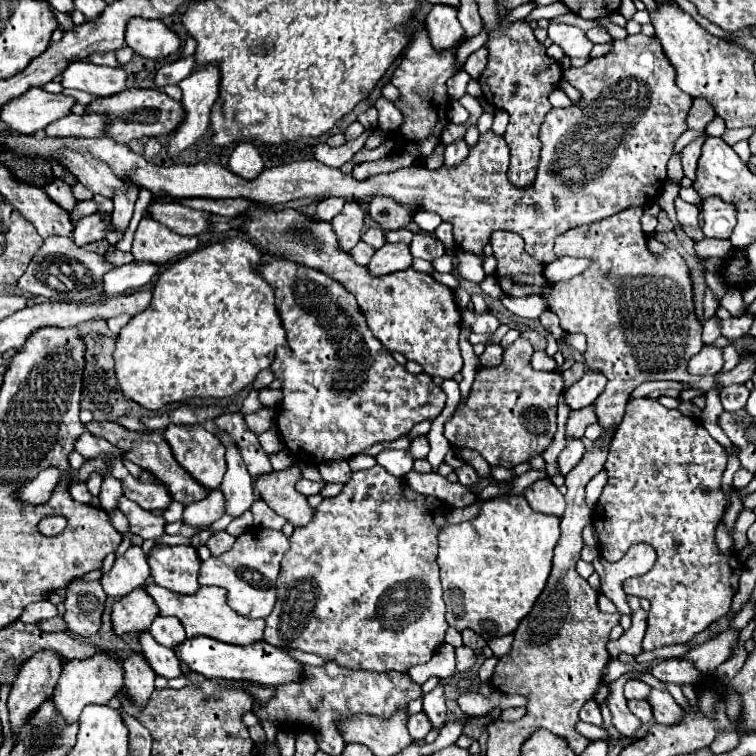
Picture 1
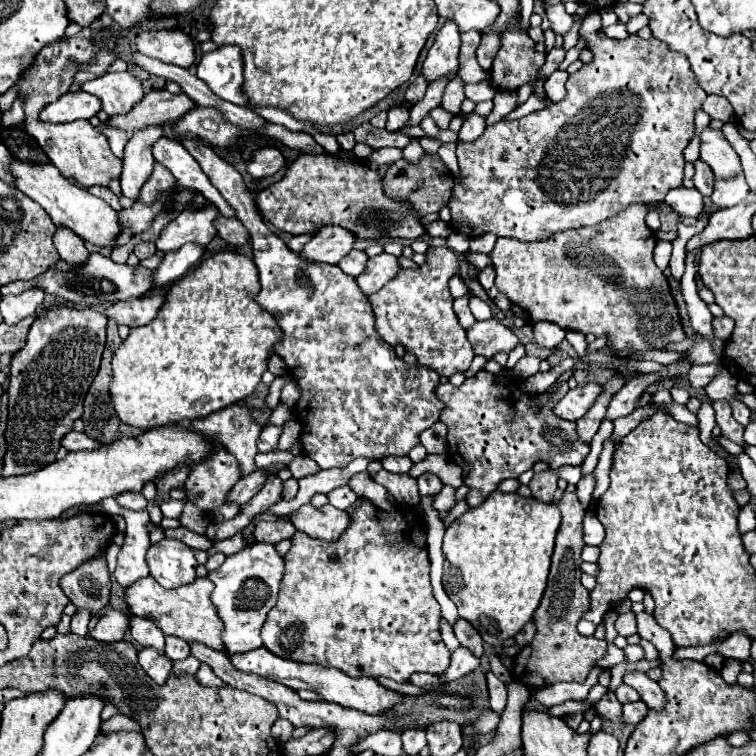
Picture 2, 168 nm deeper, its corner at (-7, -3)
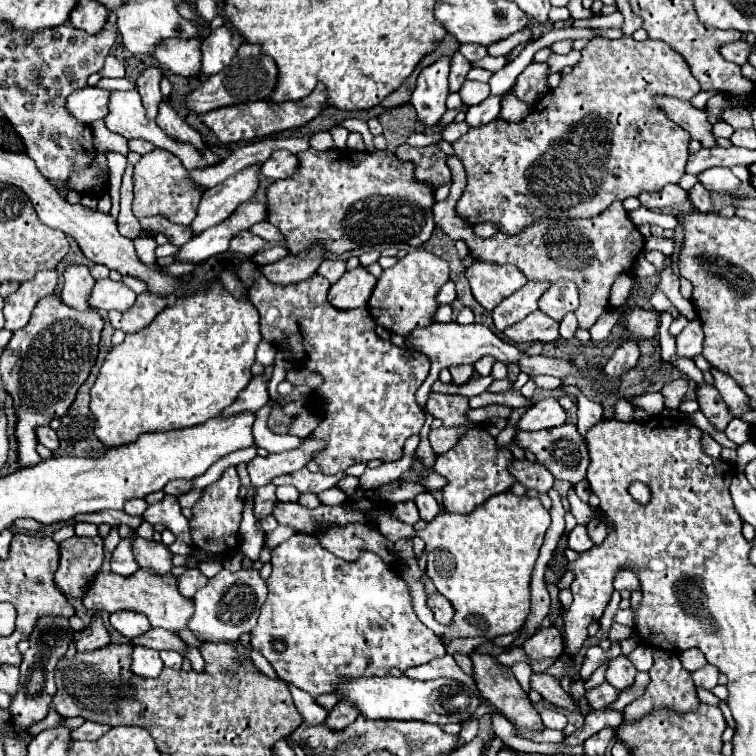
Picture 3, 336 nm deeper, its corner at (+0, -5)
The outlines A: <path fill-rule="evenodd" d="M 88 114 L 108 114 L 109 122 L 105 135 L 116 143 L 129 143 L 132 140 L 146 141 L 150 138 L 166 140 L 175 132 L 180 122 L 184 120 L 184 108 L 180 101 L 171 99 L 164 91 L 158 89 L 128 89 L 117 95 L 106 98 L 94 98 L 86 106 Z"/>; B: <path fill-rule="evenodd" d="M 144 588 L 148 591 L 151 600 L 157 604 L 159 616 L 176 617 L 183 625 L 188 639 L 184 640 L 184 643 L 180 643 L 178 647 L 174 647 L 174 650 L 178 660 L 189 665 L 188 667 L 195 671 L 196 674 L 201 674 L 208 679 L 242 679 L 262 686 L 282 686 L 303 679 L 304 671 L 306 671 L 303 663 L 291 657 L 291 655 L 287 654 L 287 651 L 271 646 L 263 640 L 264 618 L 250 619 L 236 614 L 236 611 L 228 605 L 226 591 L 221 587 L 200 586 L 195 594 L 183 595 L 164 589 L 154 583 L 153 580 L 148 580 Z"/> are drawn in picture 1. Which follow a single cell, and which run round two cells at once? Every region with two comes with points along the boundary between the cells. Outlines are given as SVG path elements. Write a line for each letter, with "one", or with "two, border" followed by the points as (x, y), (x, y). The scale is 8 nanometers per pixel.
A: one
B: two, border (188, 638), (192, 635), (206, 635), (223, 642), (243, 645), (262, 640)

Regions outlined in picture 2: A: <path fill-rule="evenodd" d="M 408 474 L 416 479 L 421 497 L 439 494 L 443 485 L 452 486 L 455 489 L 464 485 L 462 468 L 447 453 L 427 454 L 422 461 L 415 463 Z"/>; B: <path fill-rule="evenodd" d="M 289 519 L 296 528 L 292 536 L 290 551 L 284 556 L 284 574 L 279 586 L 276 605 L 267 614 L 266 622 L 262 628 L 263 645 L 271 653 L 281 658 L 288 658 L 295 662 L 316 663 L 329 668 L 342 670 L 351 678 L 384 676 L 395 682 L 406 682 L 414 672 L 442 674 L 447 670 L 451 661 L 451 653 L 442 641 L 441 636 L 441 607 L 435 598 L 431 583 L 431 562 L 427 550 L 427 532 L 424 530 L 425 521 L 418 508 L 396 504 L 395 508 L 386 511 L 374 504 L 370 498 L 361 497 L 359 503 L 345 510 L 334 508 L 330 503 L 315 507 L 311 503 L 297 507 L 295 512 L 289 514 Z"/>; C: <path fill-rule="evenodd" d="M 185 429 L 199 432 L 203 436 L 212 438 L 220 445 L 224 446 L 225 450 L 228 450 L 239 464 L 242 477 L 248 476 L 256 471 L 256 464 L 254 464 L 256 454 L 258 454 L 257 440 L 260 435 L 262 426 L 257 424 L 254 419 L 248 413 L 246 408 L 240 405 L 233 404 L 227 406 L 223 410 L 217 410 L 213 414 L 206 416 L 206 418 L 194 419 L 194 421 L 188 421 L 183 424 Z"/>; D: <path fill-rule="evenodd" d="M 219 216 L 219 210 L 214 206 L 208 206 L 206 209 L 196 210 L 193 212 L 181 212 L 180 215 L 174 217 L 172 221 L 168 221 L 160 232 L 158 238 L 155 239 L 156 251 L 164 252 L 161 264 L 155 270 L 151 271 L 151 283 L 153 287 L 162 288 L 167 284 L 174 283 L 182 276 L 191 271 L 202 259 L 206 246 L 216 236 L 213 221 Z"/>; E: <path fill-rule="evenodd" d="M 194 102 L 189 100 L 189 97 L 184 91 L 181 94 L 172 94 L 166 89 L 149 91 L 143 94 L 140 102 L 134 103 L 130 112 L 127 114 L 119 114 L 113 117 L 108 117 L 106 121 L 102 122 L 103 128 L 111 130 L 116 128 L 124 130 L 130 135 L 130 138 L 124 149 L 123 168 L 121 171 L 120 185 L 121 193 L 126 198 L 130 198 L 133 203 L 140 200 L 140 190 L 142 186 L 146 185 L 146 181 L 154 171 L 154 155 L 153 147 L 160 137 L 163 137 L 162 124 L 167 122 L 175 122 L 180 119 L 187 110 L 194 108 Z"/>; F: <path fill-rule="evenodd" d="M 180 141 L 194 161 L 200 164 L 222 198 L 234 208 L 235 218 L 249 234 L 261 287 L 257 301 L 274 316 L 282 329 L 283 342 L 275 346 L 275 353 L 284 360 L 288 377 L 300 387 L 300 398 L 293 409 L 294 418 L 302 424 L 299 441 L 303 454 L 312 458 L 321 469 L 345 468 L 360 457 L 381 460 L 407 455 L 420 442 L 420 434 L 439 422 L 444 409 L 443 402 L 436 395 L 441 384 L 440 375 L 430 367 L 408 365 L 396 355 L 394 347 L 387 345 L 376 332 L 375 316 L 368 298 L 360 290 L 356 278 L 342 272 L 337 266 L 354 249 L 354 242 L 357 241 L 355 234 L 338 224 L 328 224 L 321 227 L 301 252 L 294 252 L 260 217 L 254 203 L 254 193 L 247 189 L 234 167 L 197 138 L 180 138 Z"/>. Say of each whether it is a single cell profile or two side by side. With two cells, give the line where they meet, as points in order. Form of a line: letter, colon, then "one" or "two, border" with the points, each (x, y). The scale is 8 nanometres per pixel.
A: two, border (415, 478), (420, 473), (428, 471), (433, 473), (442, 485)
B: two, border (346, 511), (348, 517), (346, 527), (332, 541), (312, 537), (307, 533), (297, 531)
C: one
D: two, border (205, 247), (188, 242), (165, 254)
E: two, border (160, 125), (149, 125), (138, 129), (130, 135)
F: two, border (298, 253), (314, 261), (324, 261), (336, 265)

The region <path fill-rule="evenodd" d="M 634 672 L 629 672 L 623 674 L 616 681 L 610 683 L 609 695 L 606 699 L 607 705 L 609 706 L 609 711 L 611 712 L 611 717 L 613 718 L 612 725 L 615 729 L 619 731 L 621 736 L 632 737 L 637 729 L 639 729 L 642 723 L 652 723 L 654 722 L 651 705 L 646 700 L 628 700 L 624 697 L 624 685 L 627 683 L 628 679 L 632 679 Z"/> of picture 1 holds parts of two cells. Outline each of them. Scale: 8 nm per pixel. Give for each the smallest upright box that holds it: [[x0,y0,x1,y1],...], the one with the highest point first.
[[606,672,642,738],[627,700,654,723]]

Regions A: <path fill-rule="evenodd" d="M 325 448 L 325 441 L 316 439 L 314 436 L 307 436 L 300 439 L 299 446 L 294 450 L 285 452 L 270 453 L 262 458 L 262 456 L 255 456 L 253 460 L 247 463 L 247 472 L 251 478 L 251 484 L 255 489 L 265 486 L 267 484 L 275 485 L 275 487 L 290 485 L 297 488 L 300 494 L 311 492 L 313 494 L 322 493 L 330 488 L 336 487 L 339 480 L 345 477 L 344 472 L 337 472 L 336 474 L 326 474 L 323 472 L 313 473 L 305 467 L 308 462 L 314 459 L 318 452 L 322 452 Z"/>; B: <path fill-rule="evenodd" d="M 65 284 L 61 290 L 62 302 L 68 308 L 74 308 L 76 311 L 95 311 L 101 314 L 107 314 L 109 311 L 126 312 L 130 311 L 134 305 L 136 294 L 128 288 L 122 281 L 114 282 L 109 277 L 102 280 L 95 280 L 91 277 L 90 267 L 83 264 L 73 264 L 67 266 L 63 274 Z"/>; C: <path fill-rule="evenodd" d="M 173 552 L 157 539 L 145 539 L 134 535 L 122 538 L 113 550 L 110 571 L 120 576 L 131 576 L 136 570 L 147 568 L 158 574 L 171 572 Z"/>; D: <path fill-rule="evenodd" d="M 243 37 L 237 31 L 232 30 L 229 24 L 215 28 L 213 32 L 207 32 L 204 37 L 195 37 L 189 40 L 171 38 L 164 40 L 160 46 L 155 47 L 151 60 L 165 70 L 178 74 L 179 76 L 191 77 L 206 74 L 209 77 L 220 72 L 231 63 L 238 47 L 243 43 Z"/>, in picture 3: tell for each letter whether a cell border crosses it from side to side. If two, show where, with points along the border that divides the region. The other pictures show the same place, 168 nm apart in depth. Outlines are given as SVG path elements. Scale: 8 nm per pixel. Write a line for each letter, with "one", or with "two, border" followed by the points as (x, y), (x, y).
A: two, border (305, 468), (302, 467), (286, 474), (277, 475), (270, 483)
B: two, border (95, 280), (89, 296), (91, 309)
C: two, border (132, 537), (130, 550), (134, 560), (140, 566)
D: two, border (201, 38), (200, 69), (202, 73)

